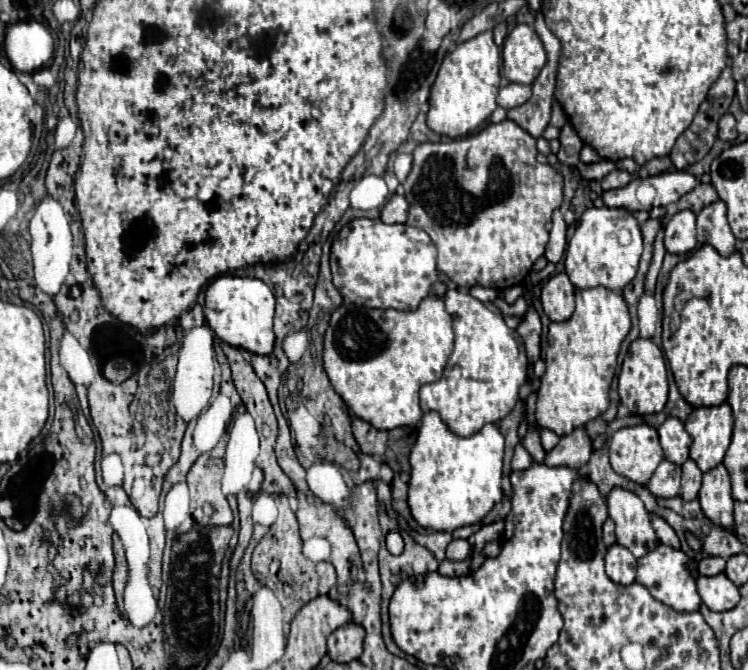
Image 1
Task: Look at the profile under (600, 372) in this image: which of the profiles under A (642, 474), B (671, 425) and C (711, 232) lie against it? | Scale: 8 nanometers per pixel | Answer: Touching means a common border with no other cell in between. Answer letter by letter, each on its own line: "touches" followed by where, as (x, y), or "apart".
A: apart
B: apart
C: apart

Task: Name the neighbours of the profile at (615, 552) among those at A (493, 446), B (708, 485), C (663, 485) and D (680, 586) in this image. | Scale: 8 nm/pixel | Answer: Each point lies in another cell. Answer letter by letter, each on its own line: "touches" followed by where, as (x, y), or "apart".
A: apart
B: apart
C: apart
D: touches (636, 569)

